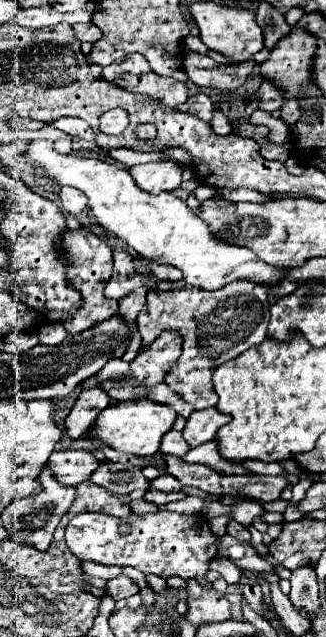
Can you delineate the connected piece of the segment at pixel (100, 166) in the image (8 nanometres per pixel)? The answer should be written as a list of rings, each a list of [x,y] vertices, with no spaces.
[[[47,139],[27,141],[27,151],[23,155],[27,163],[35,167],[35,175],[47,177],[61,187],[69,185],[81,189],[89,197],[93,217],[105,231],[115,233],[147,259],[181,269],[185,281],[193,287],[215,291],[237,279],[247,279],[253,283],[277,283],[283,277],[283,271],[259,261],[251,249],[219,241],[213,233],[209,233],[207,223],[195,217],[185,201],[173,193],[165,191],[151,195],[139,189],[131,173],[115,163],[91,157],[61,155],[53,149],[53,141]]]

